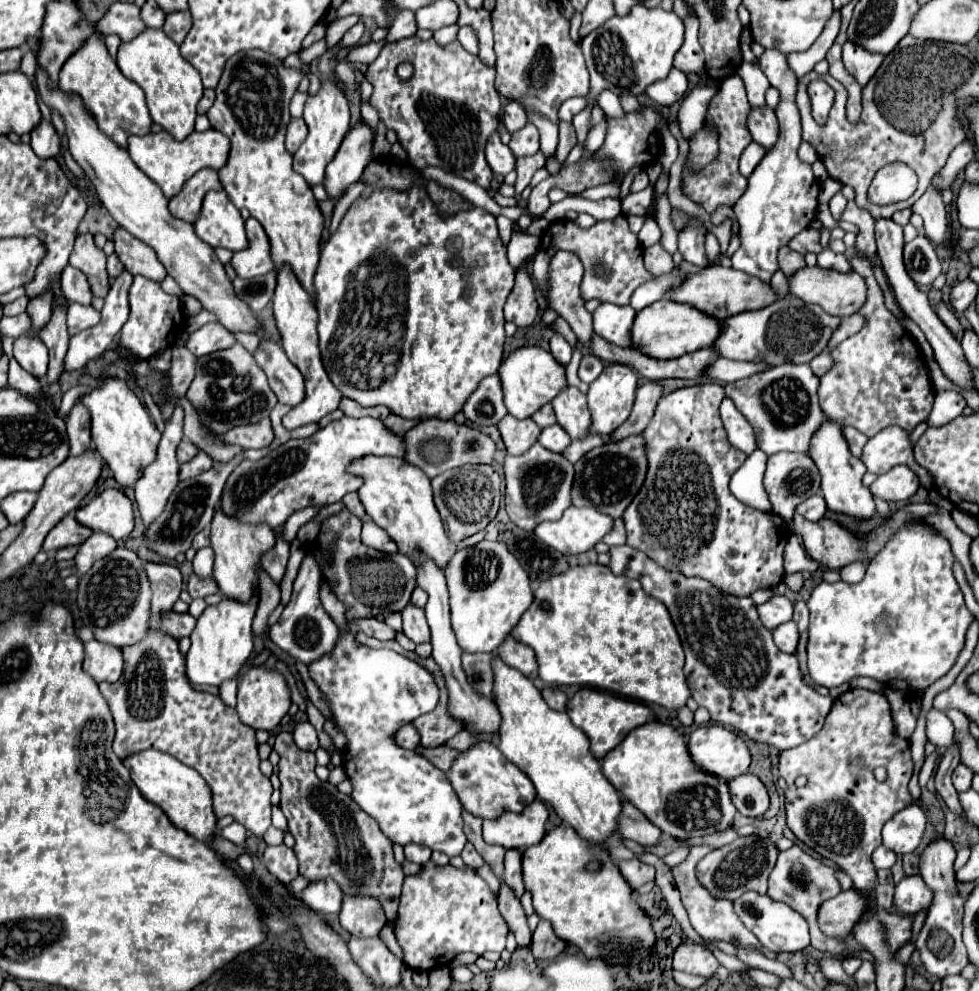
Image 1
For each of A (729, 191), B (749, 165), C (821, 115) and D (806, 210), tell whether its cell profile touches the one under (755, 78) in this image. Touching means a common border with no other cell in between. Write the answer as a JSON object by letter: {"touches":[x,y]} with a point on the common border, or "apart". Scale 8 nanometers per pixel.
{"A":{"touches":[745,89]},"B":"apart","C":"apart","D":{"touches":[764,74]}}

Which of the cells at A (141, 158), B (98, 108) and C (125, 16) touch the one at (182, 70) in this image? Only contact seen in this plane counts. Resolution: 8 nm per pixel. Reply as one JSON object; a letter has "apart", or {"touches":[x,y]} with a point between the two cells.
{"A":{"touches":[177,139]},"B":{"touches":[138,85]},"C":{"touches":[134,36]}}

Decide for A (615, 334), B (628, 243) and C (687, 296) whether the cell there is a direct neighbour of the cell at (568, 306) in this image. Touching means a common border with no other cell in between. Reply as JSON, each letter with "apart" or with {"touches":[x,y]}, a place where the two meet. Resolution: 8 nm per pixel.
{"A":{"touches":[592,323]},"B":{"touches":[581,266]},"C":"apart"}

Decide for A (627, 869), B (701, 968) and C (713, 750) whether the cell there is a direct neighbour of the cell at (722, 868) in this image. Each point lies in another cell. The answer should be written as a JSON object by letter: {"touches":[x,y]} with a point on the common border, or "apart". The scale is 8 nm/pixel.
{"A":"apart","B":"apart","C":"apart"}

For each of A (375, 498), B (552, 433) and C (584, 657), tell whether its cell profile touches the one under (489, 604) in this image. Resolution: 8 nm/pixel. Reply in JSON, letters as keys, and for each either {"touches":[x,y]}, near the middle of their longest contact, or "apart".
{"A":{"touches":[450,558]},"B":"apart","C":{"touches":[525,611]}}

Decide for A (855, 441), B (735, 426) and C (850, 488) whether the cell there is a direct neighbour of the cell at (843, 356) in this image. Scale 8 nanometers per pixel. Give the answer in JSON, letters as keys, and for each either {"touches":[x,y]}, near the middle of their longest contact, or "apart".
{"A":{"touches":[857,430]},"B":"apart","C":{"touches":[834,422]}}

